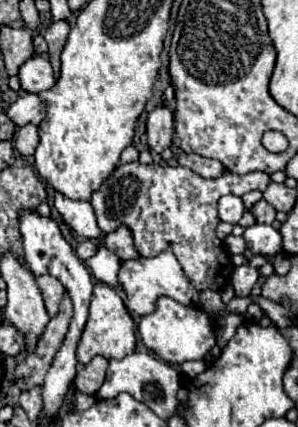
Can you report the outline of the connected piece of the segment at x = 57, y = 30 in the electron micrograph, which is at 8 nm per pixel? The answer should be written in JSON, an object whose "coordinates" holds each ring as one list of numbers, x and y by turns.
{"coordinates":[[60,20,60,22,52,22,46,32,44,32,44,38,48,42,48,54,50,54,50,64,54,68,54,74,58,76,60,72,60,52,66,44,66,38,68,38,68,32,70,32,70,26,66,20]]}

